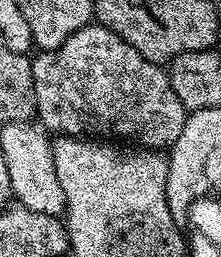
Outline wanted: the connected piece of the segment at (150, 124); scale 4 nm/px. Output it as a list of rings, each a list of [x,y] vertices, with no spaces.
[[[85,25],[60,48],[48,49],[37,55],[39,57],[35,56],[32,61],[32,79],[36,87],[36,117],[43,130],[63,137],[115,133],[123,137],[118,138],[123,142],[155,151],[169,150],[180,131],[184,131],[188,111],[180,99],[176,99],[176,91],[172,91],[169,72],[159,62],[144,59],[140,51],[132,47],[132,43],[120,39],[120,35],[108,31],[102,25]]]

